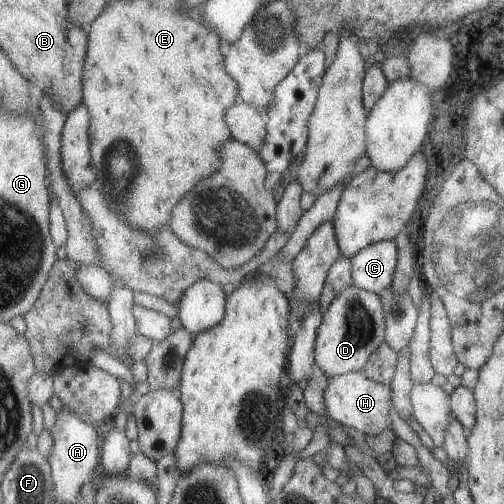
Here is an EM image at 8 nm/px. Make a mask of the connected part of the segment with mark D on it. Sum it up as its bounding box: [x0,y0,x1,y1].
[316,285,386,378]

